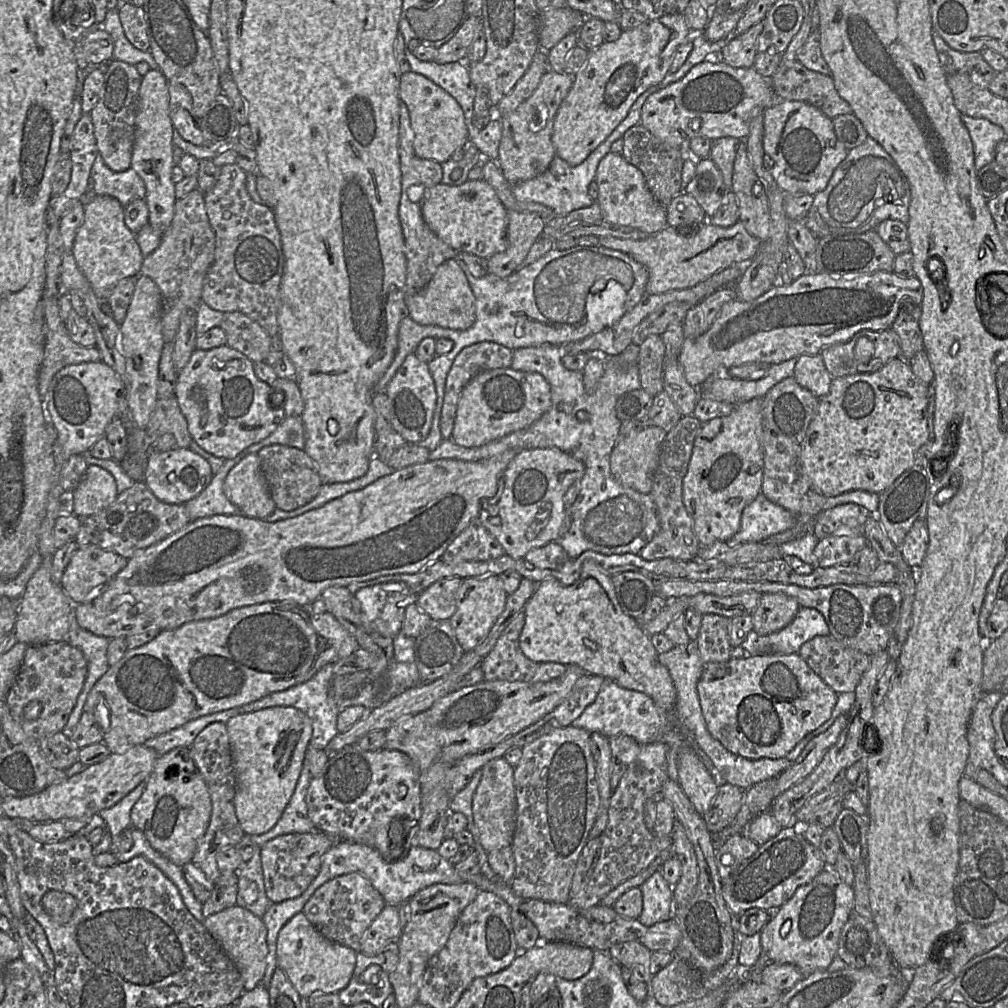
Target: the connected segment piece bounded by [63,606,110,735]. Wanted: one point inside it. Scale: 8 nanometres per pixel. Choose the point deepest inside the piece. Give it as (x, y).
(94, 647)

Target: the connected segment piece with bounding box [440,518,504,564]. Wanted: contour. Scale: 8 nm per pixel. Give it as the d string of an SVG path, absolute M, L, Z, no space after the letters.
M475 518L447 547L440 560L446 564L488 561L504 555L500 543Z

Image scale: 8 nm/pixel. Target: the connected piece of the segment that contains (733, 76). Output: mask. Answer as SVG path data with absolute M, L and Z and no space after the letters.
M706 60L693 66L679 81L654 92L642 107L640 124L665 143L684 151L688 141L695 137L715 140L721 137L746 139L751 120L778 103L780 99L774 92L770 81L762 77L755 68L734 68L725 63L711 63Z

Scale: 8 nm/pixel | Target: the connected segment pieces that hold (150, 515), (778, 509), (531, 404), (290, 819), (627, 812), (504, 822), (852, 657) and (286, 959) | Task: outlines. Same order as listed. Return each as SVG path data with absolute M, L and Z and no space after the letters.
M136 481L132 487L118 493L116 499L110 505L96 514L81 519L80 529L74 538L78 548L93 544L115 552L126 559L131 558L136 551L168 537L191 522L184 504L166 504L161 502L153 495L144 481Z
M762 493L747 504L741 515L740 528L727 543L763 542L768 537L784 532L797 523L788 510L768 500Z
M512 368L489 370L475 376L462 390L451 440L463 447L480 447L525 429L551 407L551 387L538 373Z
M303 764L295 790L278 821L267 832L250 836L256 846L261 848L269 840L284 834L318 831L307 816L305 796L310 780L308 766Z
M663 742L640 746L640 752L628 766L610 797L607 825L600 837L600 848L590 878L576 896L569 898L568 905L587 909L599 904L617 885L638 875L663 851L669 851L672 843L671 835L656 837L647 829L644 822L645 802L651 798L661 798L662 787L669 779L667 753L668 746Z
M503 757L487 762L482 768L479 784L472 798L472 816L479 832L479 841L488 853L511 847L516 820L516 798L513 767Z
M830 634L805 642L798 654L837 694L854 692L869 666L869 656L837 641Z
M303 912L297 913L280 930L276 956L278 968L285 972L301 998L308 998L314 992L339 993L349 984L356 962L356 951L326 939Z

